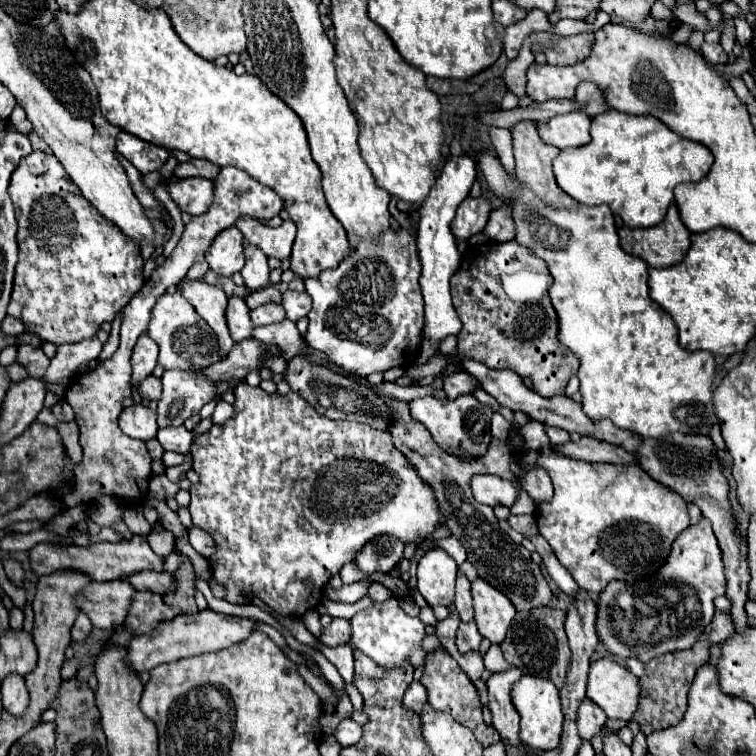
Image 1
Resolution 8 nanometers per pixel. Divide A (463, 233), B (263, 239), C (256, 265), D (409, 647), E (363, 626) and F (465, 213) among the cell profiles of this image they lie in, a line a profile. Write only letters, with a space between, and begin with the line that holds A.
A F
B
C
D E

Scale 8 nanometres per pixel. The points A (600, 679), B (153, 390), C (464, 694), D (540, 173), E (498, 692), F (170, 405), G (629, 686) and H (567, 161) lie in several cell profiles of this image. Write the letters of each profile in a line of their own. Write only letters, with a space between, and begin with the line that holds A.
A G
B
C
D
E
F
H

